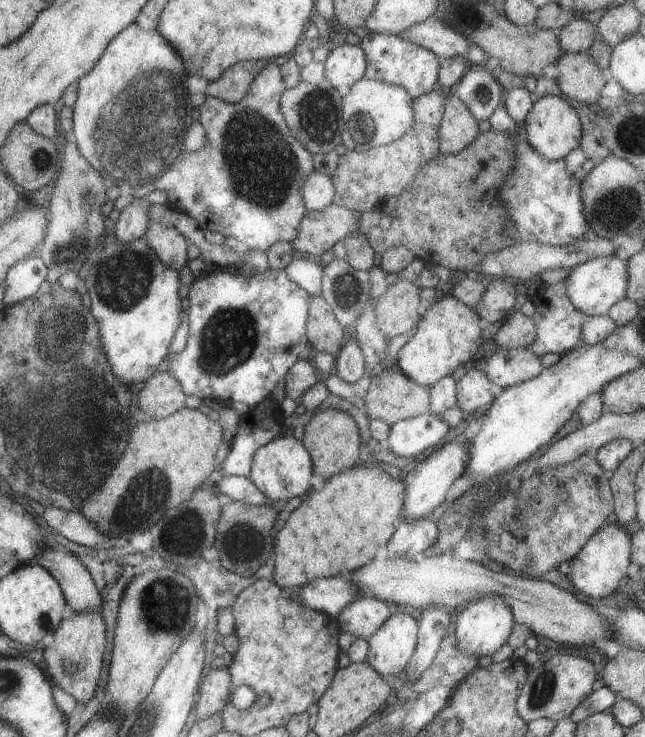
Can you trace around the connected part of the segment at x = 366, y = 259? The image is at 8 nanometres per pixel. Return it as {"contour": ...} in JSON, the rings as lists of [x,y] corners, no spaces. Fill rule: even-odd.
{"contour":[[[354,231],[341,238],[331,248],[336,258],[346,261],[353,269],[369,271],[374,266],[375,250],[365,233]]]}

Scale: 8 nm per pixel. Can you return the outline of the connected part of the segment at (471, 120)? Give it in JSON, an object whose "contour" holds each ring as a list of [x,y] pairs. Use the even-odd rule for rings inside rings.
{"contour":[[[453,91],[446,92],[444,112],[439,126],[439,151],[454,154],[466,148],[480,133],[478,121]]]}

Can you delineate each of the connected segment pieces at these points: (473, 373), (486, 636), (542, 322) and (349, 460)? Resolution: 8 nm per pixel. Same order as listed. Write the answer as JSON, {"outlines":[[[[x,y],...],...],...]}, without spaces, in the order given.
{"outlines":[[[[471,369],[464,374],[456,385],[457,401],[455,406],[468,417],[478,408],[489,406],[495,399],[492,393],[491,380],[477,369]]],[[[486,597],[461,610],[453,633],[455,647],[467,657],[492,656],[510,636],[515,620],[510,607],[499,597]]],[[[566,280],[553,285],[536,284],[536,291],[531,298],[535,306],[535,313],[532,317],[537,326],[537,335],[528,348],[534,354],[537,354],[539,357],[549,352],[563,355],[576,345],[581,344],[580,329],[590,316],[580,312],[571,303],[567,295]]],[[[328,407],[312,416],[304,427],[301,441],[311,456],[315,474],[319,474],[325,480],[354,467],[361,449],[361,436],[353,416],[343,410]]]]}

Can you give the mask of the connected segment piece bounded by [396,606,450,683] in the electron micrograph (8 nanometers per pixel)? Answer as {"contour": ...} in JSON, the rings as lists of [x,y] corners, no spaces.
{"contour":[[[429,606],[423,609],[422,620],[418,622],[417,647],[396,683],[417,681],[429,669],[445,637],[449,620],[450,615],[445,608]]]}

